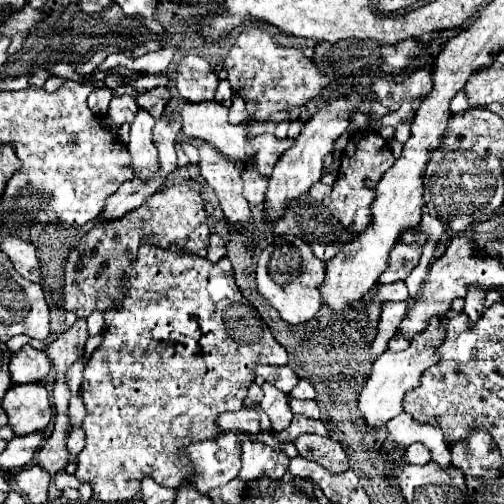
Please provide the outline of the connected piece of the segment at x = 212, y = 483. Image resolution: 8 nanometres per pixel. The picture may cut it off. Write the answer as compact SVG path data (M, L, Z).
M230 431L218 439L188 445L186 455L192 459L194 473L184 483L192 483L200 493L208 493L232 481L236 477L236 465L240 465L240 447L236 447L240 435Z

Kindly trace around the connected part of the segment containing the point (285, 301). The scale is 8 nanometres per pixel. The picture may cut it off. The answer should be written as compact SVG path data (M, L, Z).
M272 243L268 245L258 259L256 267L256 283L258 291L272 303L278 315L290 325L302 325L316 317L322 307L322 297L318 285L324 281L326 263L320 261L308 245L292 245L292 243Z

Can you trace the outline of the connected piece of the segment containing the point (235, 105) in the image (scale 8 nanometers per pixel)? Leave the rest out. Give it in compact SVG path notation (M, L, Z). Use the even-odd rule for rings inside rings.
M234 95L232 99L232 107L230 107L230 121L232 125L238 125L240 121L248 121L248 111L246 111L246 101L238 95Z

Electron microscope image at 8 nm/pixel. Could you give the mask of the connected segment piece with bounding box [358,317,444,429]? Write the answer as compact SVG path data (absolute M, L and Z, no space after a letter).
M436 317L430 325L426 325L424 333L418 333L410 347L406 351L398 351L398 353L392 353L392 351L384 351L376 361L374 361L374 367L372 367L372 375L368 377L360 397L358 397L358 407L366 419L366 425L370 429L374 427L382 427L386 425L392 417L400 415L404 411L402 407L402 401L404 401L404 395L414 389L422 377L422 373L434 365L438 361L438 351L436 347L440 347L440 343L444 341L444 325L442 325L442 319L444 317Z

